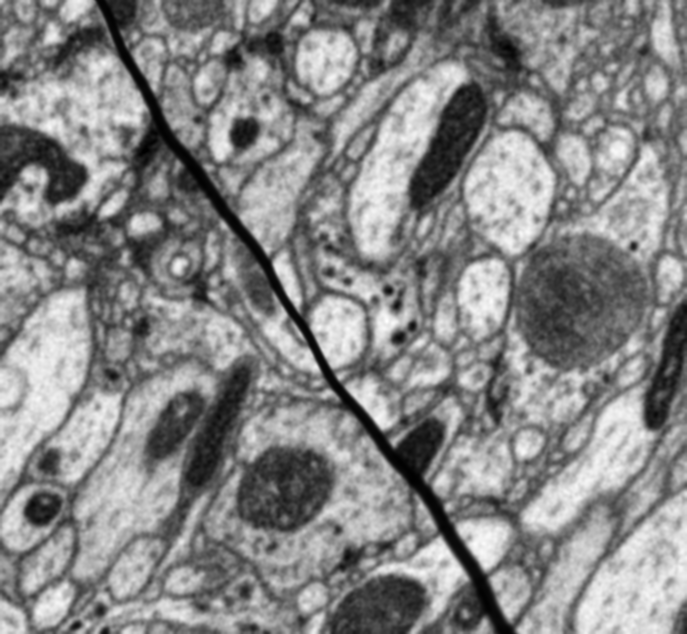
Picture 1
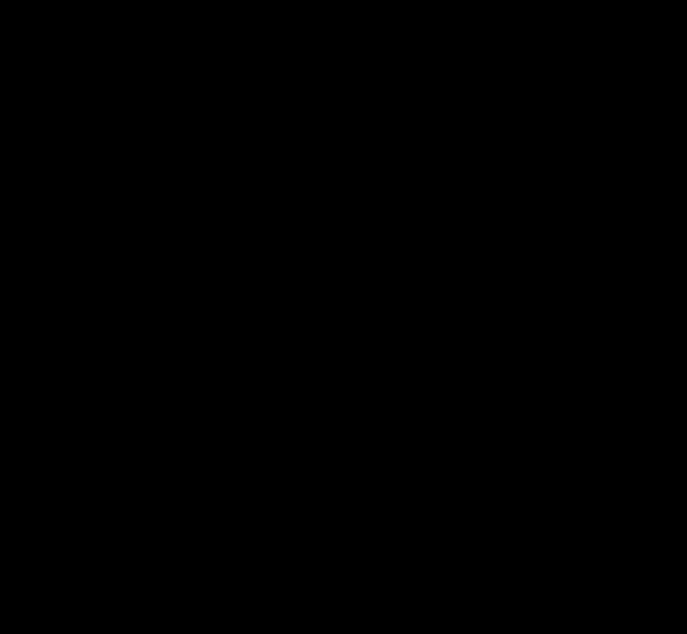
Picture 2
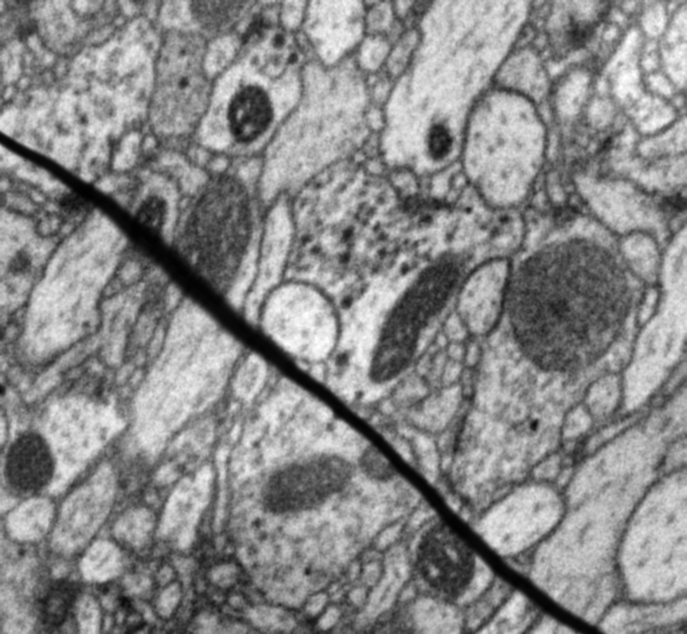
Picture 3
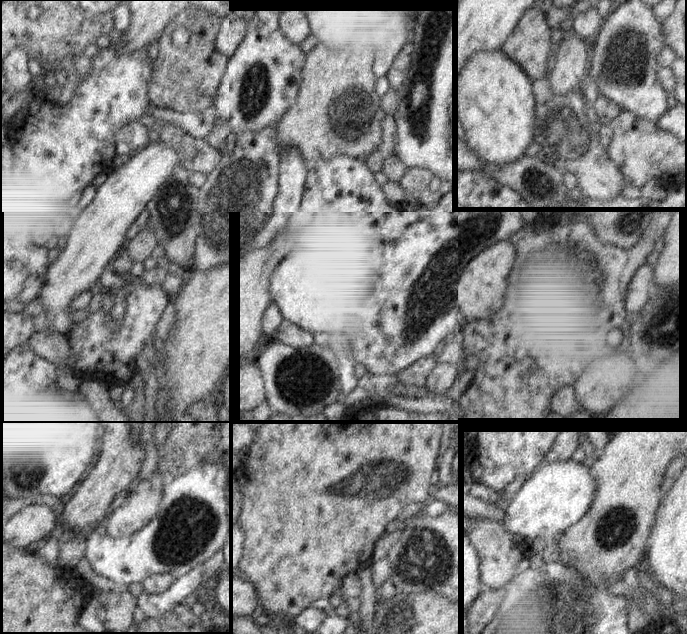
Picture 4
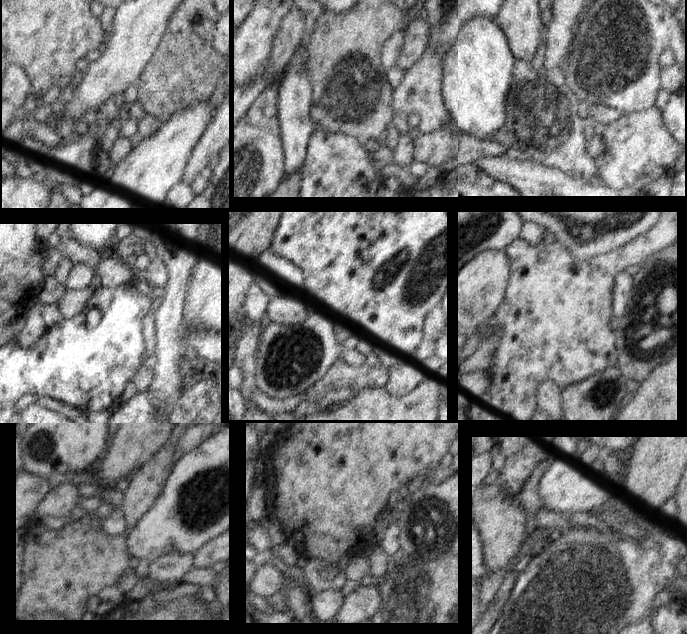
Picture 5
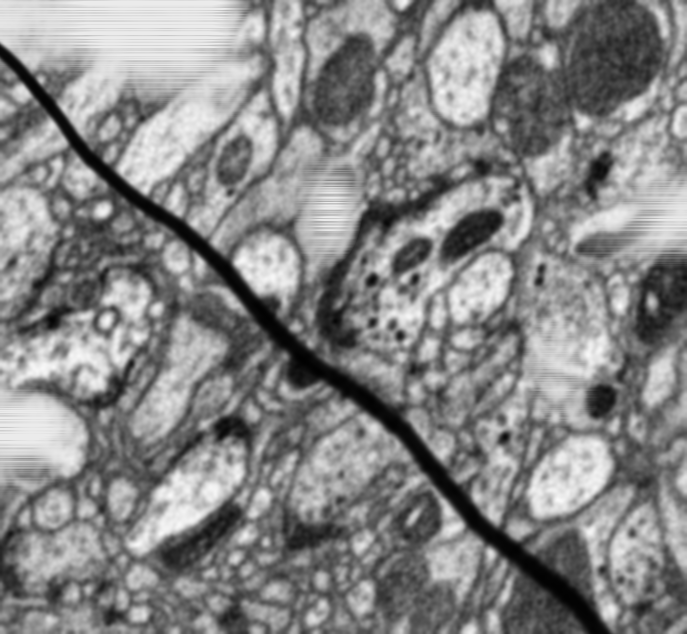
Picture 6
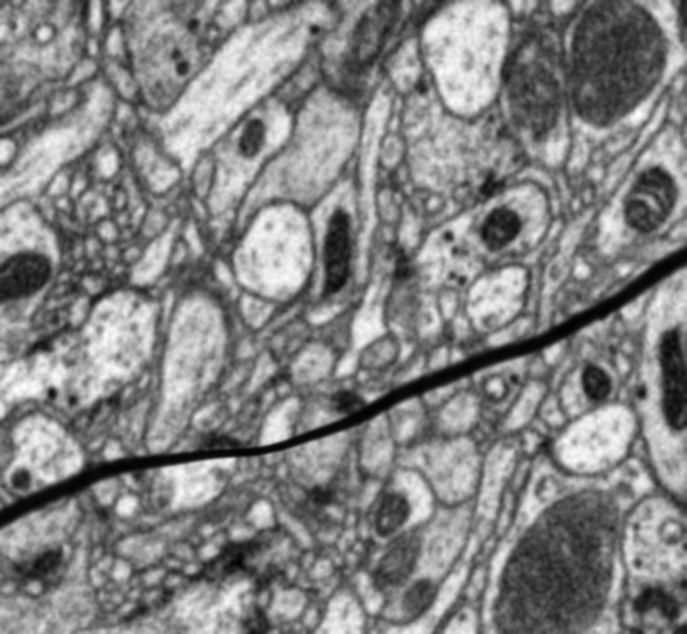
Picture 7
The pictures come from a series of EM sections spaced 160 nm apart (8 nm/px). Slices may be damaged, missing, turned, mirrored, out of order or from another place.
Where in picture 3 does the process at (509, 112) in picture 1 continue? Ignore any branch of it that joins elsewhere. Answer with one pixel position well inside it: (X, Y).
(523, 72)

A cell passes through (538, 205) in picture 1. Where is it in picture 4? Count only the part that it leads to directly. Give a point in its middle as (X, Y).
(493, 99)

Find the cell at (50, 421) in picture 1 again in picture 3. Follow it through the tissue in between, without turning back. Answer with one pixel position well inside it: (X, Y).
(62, 309)

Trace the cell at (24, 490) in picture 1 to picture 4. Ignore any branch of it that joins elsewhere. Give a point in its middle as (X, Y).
(32, 523)

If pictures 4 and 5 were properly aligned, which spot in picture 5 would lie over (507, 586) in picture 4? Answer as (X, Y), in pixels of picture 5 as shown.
(522, 577)

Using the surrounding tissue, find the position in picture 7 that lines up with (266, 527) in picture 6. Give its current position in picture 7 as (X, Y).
(255, 527)

